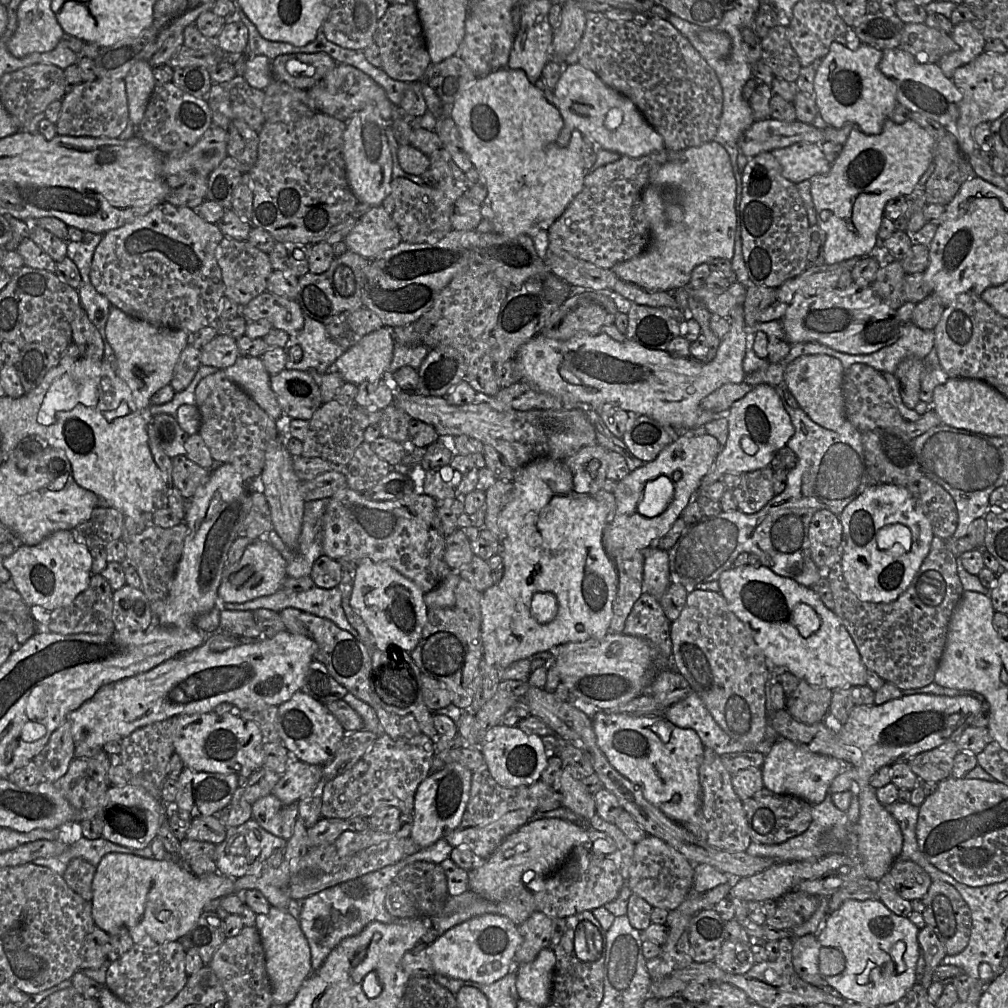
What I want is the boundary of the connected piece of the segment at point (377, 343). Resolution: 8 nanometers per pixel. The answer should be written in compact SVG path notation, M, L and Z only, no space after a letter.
M381 327L347 349L334 364L345 382L359 385L387 378L395 341L391 329Z

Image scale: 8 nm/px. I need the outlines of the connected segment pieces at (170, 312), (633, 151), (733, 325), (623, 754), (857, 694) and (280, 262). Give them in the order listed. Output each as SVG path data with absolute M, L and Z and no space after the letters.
M165 202L147 214L104 233L93 254L90 281L112 306L129 316L154 326L194 333L213 325L218 319L218 306L225 287L216 260L216 249L223 237L216 223L208 223L192 208Z
M580 64L564 65L553 95L553 105L558 109L564 122L578 130L597 148L632 158L665 150L661 136L644 120L636 106Z
M743 304L733 307L727 320L729 331L721 339L715 357L708 363L690 357L672 358L665 350L647 349L628 340L619 342L602 333L577 334L565 341L537 335L519 348L514 360L520 366L522 381L538 391L579 404L587 413L588 410L598 411L604 405L615 405L630 416L647 416L663 427L672 427L680 432L692 431L725 416L702 409L701 401L724 384L743 383L746 375L743 370L746 353Z
M598 711L591 719L597 744L609 763L639 787L648 802L681 824L698 814L702 805L699 767L705 748L694 730L679 728L663 715L632 716Z
M867 685L851 686L832 693L828 715L843 724L850 711L857 706L871 706L874 704L875 691Z
M276 242L268 254L273 270L289 272L296 277L301 277L309 272L308 249L302 243Z

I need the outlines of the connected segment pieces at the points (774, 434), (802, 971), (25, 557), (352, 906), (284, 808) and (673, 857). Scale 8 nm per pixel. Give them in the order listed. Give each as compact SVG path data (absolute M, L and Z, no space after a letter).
M759 384L752 387L750 392L731 405L726 417L728 421L727 441L717 455L710 471L705 475L706 486L715 481L721 481L721 478L726 473L745 473L769 467L776 452L786 447L788 441L795 433L791 418L783 407L783 402L776 390L767 384Z
M814 934L794 938L792 946L792 963L796 973L802 980L816 987L827 985L825 976L818 971L821 947Z
M72 530L55 531L37 545L18 544L14 553L3 559L3 565L10 572L11 583L24 602L30 607L38 606L42 611L47 612L69 604L88 587L92 575L90 550L76 538Z
M440 839L435 844L420 849L393 865L360 876L356 882L357 886L360 886L362 889L362 893L359 895L350 892L356 887L348 889L348 884L339 884L303 899L300 902L298 920L309 944L313 972L320 969L331 951L343 939L359 934L371 922L391 923L395 920L386 910L384 899L388 885L398 872L416 861L440 864L450 856L452 849L453 847L445 839Z
M269 794L254 802L251 808L252 819L263 829L286 841L291 838L299 817L297 803L286 805Z
M648 835L635 844L631 874L627 881L633 894L651 906L671 911L688 896L693 887L694 867L684 855L662 840Z

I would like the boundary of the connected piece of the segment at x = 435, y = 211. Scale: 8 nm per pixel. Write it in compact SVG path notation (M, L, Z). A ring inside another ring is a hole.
M443 148L429 156L429 170L437 181L436 187L420 186L404 178L394 178L381 205L397 224L401 239L405 243L433 244L450 233L454 203L464 196L467 188L465 173Z

